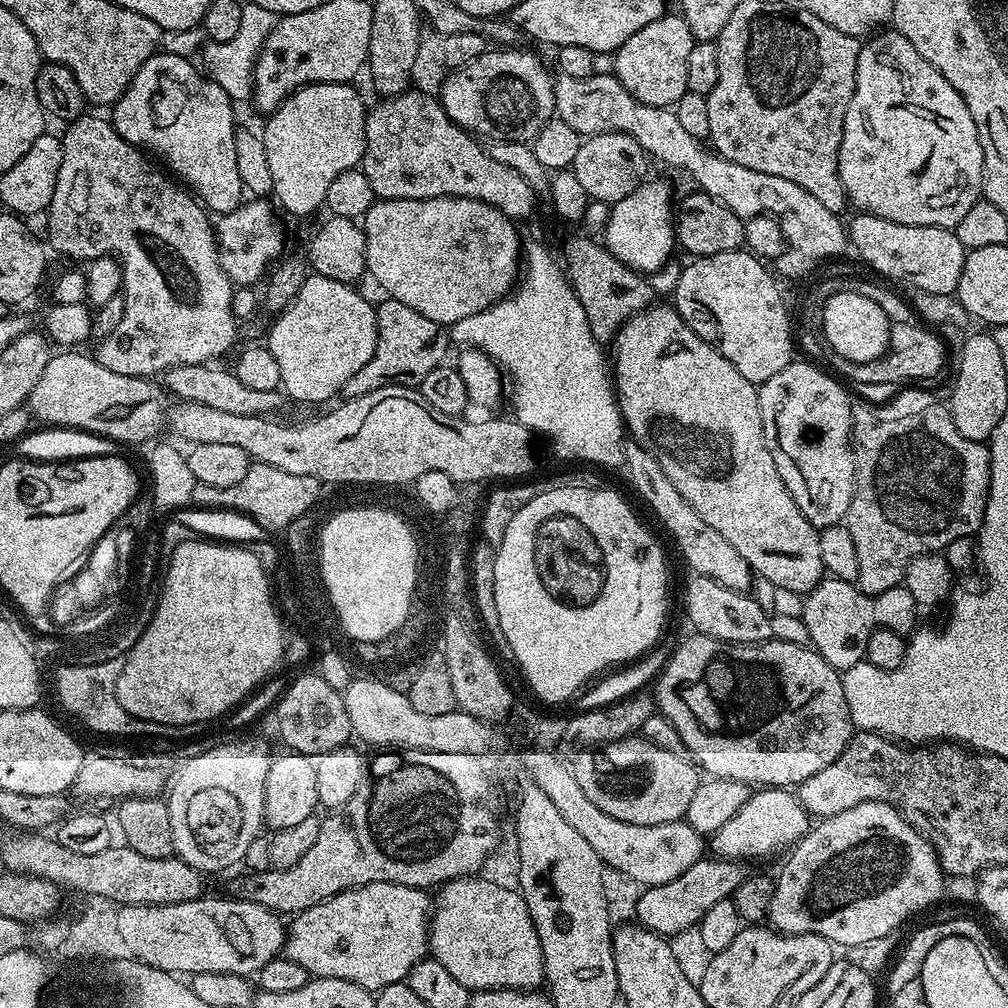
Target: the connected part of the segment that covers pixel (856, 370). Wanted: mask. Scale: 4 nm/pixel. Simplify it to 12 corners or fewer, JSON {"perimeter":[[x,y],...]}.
{"perimeter":[[920,322],[892,324],[870,362],[832,351],[826,364],[853,385],[932,380],[944,344]]}

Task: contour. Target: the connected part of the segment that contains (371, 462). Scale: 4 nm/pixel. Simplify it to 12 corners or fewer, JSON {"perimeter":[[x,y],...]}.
{"perimeter":[[415,387],[370,390],[306,424],[169,407],[185,445],[238,446],[328,484],[524,478],[514,418],[436,412]]}

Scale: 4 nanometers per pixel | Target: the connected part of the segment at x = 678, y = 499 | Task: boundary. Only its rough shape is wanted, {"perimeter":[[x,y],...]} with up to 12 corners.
{"perimeter":[[625,443],[637,494],[698,576],[748,592],[746,558],[698,518],[643,444]]}

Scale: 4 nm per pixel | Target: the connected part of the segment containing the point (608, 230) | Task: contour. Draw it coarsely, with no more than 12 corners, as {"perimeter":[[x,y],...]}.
{"perimeter":[[640,183],[611,205],[602,243],[656,273],[674,256],[674,196]]}

